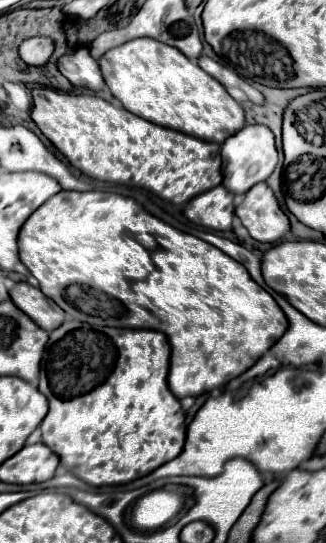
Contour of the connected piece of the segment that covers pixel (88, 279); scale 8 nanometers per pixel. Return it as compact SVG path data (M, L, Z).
M59 191L59 195L55 195L53 199L49 199L49 203L45 203L45 207L39 207L27 221L25 227L21 229L19 235L19 255L21 261L25 263L25 267L31 271L31 275L39 281L41 291L53 299L69 317L73 319L81 319L83 323L105 323L109 327L124 329L153 329L153 331L161 331L169 337L169 345L171 345L171 367L169 367L169 389L173 391L173 395L177 399L183 399L187 395L201 395L209 389L221 387L223 383L239 377L241 373L245 373L249 367L253 367L257 363L257 359L261 355L265 355L273 343L277 339L281 339L281 335L287 329L287 317L281 311L281 307L277 305L277 301L263 289L259 287L249 271L237 263L235 259L229 259L229 255L225 255L223 251L217 251L217 247L209 247L209 243L183 233L171 225L167 225L165 221L153 217L149 211L143 209L143 205L139 205L135 199L131 197L123 197L117 193L101 193L101 191L87 191L87 193L75 193L75 191Z

